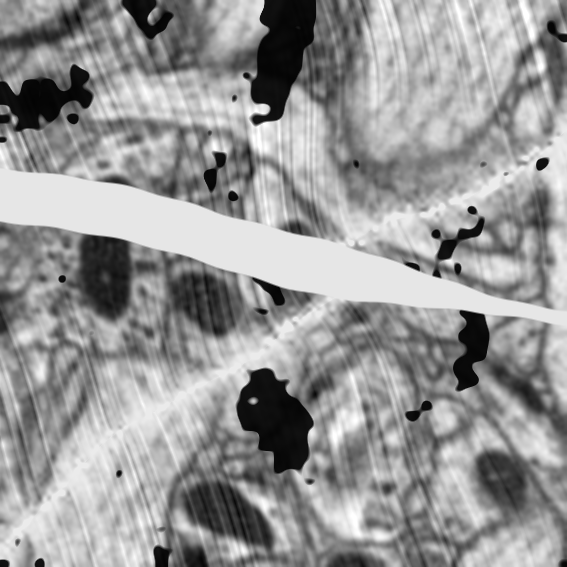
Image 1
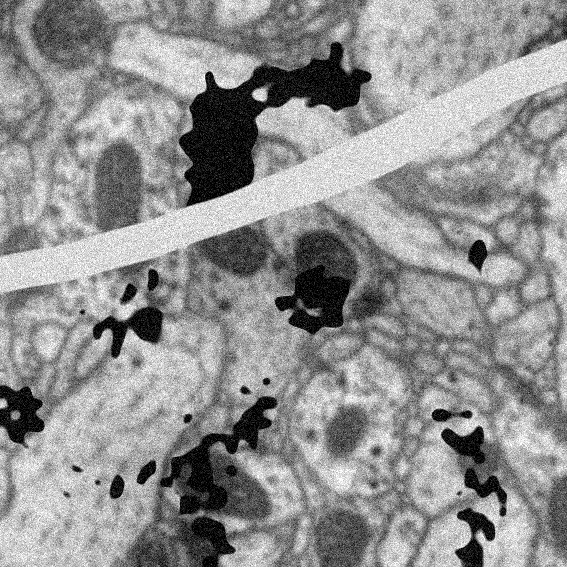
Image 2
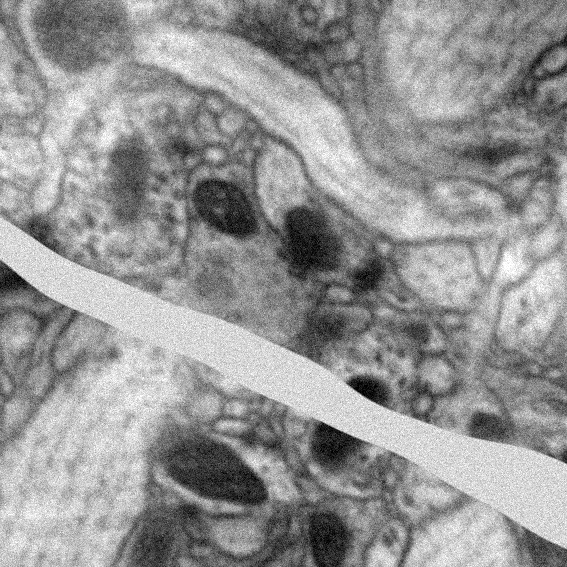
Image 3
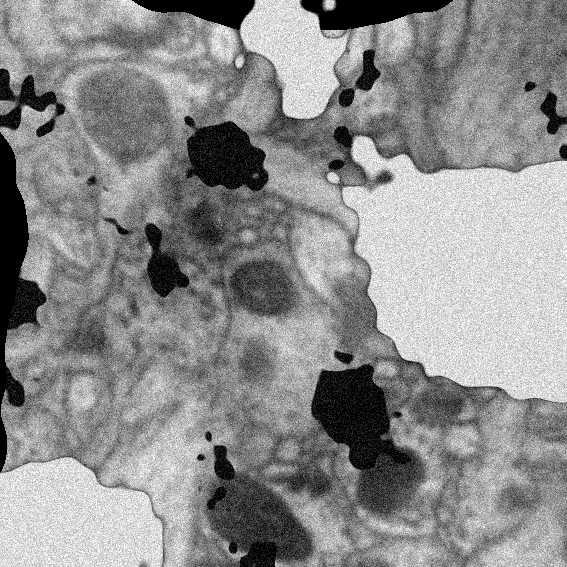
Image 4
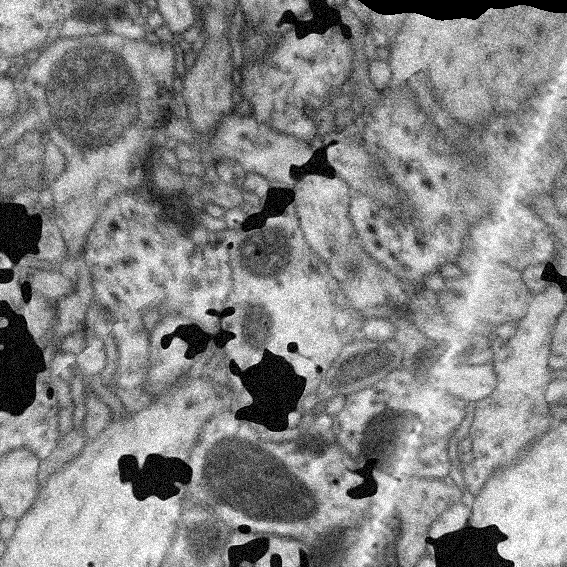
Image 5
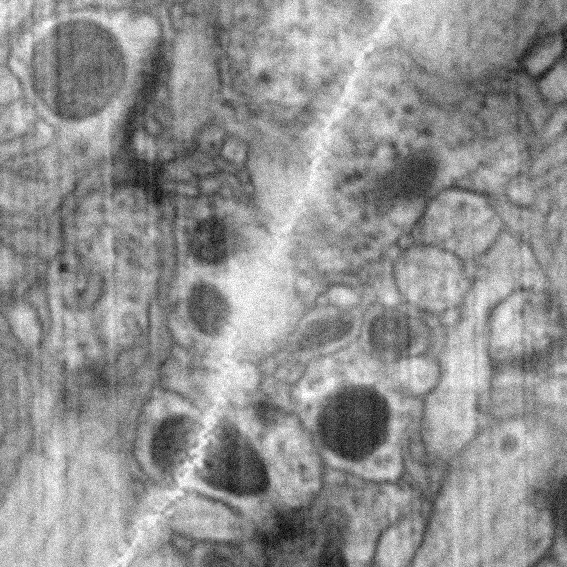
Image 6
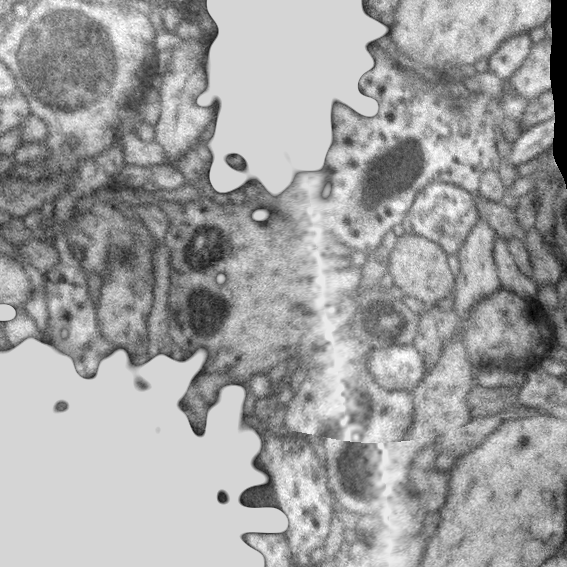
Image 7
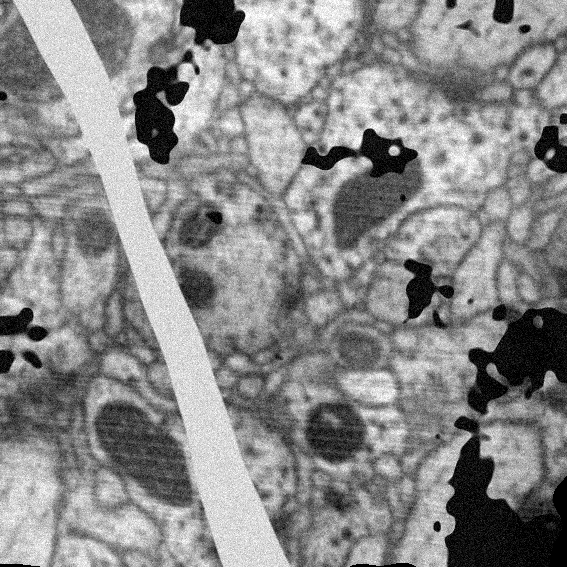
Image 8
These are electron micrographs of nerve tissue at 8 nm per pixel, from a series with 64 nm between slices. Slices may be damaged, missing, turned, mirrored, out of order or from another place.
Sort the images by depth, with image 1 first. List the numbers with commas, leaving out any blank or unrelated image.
1, 2, 3, 4, 5, 6, 7, 8

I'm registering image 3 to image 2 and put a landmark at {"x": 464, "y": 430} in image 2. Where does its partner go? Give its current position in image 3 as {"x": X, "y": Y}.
{"x": 471, "y": 405}

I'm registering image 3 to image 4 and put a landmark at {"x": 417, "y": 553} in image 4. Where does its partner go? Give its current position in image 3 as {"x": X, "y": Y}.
{"x": 365, "y": 513}

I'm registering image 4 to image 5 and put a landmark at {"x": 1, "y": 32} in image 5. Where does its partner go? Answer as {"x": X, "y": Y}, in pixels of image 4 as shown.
{"x": 25, "y": 44}

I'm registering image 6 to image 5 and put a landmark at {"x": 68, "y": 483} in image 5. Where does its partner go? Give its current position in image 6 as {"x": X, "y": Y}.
{"x": 28, "y": 468}

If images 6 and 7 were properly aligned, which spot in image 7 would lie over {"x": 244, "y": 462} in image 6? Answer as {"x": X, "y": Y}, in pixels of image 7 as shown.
{"x": 263, "y": 499}

